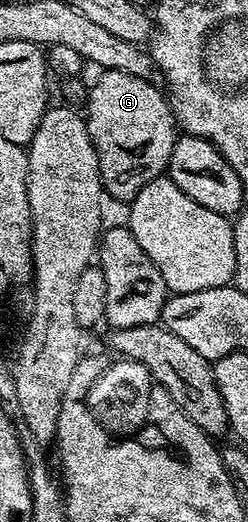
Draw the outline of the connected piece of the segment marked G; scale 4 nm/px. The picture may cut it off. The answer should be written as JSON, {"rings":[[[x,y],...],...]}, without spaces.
{"rings":[[[106,70],[97,82],[91,83],[86,121],[90,140],[98,152],[100,182],[109,199],[135,198],[143,186],[161,177],[168,169],[178,127],[165,91],[152,84],[147,78],[117,70]]]}

